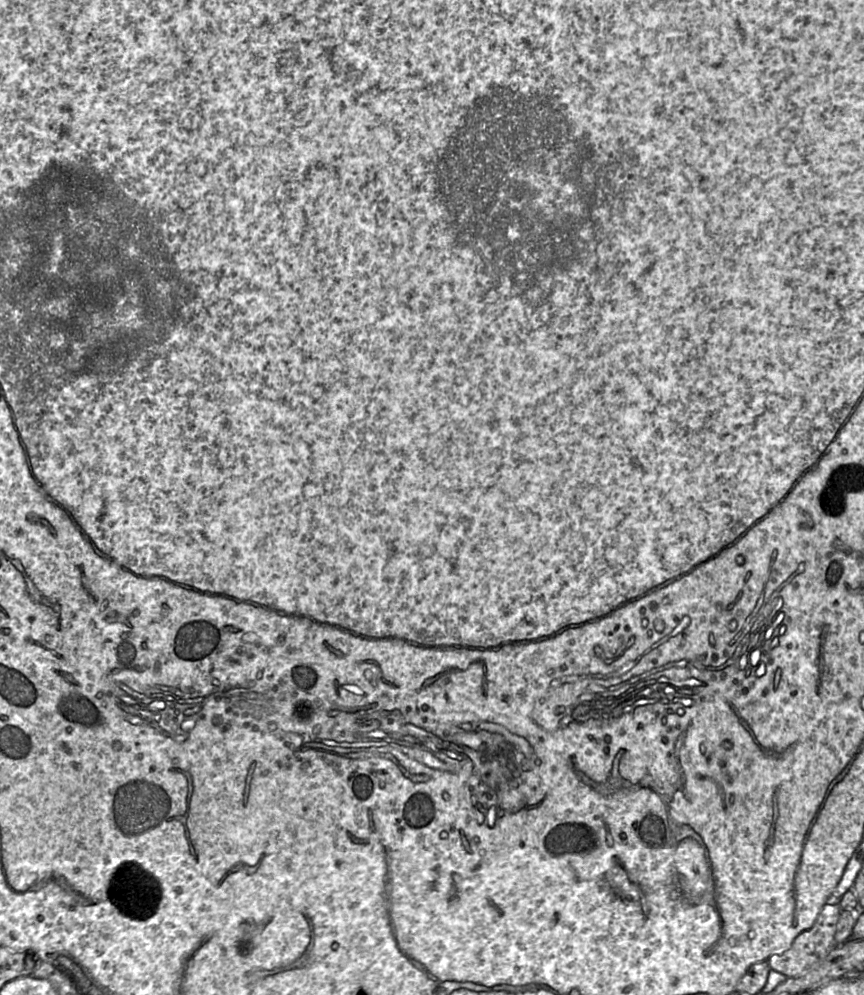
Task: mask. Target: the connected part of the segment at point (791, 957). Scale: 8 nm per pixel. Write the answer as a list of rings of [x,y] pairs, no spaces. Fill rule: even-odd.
[[[838,901],[827,902],[810,929],[800,933],[788,949],[769,957],[769,967],[791,978],[819,964],[837,946],[835,933],[841,911]]]

